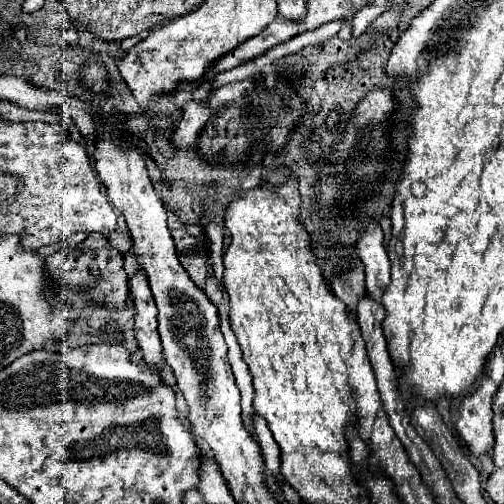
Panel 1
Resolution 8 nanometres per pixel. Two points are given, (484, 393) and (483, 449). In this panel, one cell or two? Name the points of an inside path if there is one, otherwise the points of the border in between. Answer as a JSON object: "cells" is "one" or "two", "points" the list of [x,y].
{"cells":"one","points":[[485,421]]}

